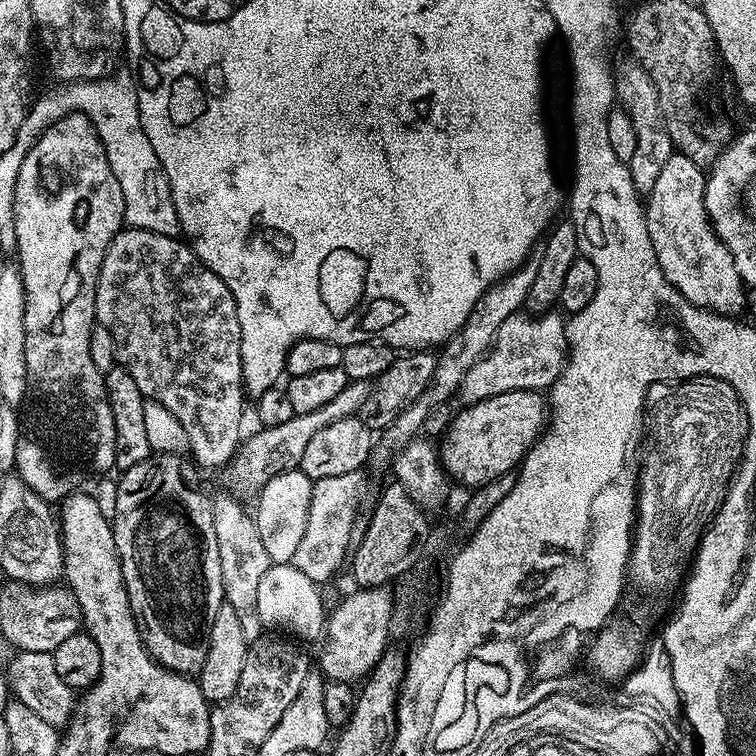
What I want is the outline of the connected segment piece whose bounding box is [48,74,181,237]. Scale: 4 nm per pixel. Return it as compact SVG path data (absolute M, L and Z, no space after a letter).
M120 75L104 76L100 80L78 80L67 86L50 89L49 117L56 118L66 116L70 112L83 112L90 118L106 150L110 170L114 170L114 178L118 178L118 186L122 186L124 222L127 227L150 230L163 236L179 237L180 223L174 210L168 179L158 162L158 154L154 154L154 146L150 146L150 138L146 138L146 130L142 130L135 79L131 75Z

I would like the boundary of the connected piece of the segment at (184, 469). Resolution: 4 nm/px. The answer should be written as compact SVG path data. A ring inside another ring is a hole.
M149 454L138 466L123 469L117 486L117 514L112 521L114 546L118 546L118 558L122 566L122 582L126 594L130 598L130 610L134 614L134 622L138 626L138 634L146 646L146 650L163 668L171 672L180 672L183 676L199 673L202 662L206 662L206 650L210 646L210 626L214 626L214 614L218 614L218 606L224 603L222 590L222 565L218 559L218 534L214 534L214 514L212 500L206 493L200 492L200 484L196 481L197 469L187 455L181 454Z

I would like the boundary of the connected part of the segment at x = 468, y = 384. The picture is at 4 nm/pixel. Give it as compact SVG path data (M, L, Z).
M521 310L502 322L502 330L494 338L492 348L462 378L458 391L461 405L477 404L494 394L510 390L540 392L551 389L568 363L568 330L566 320L559 311L529 314Z

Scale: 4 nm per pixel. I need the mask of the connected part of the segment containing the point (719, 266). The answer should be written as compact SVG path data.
M673 154L662 166L654 188L646 194L644 221L650 234L650 242L656 251L658 266L662 274L687 298L694 306L708 308L720 316L739 317L746 308L746 285L738 274L738 266L734 266L734 258L726 246L716 236L712 223L708 220L704 205L704 182L706 172L701 165L695 164L690 158Z

